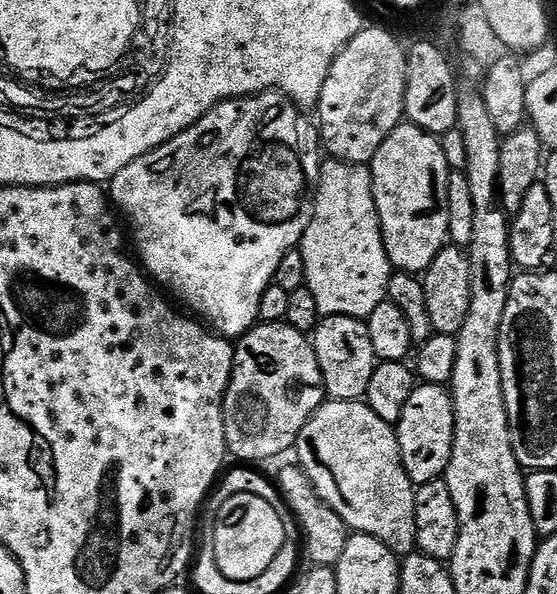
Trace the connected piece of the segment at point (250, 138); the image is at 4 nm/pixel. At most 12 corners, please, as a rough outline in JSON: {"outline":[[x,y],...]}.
{"outline":[[284,92],[223,100],[109,182],[146,275],[256,327],[319,187]]}

